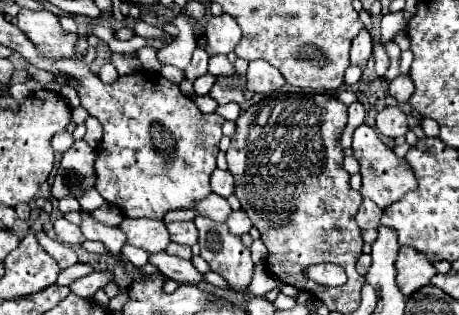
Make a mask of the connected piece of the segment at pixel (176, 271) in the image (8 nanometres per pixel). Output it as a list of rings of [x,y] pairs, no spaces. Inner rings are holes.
[[[158,252],[158,254],[150,254],[148,262],[160,268],[160,272],[172,280],[178,280],[178,282],[200,282],[202,280],[202,274],[192,266],[190,260],[182,260],[176,256],[168,256],[166,252]]]

